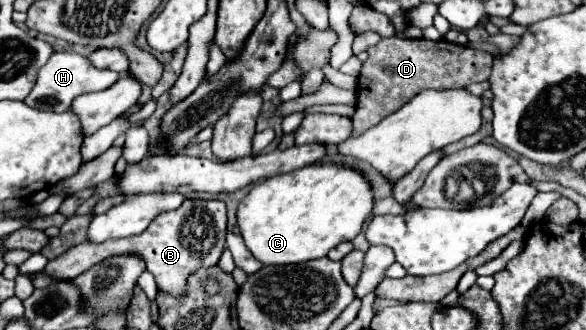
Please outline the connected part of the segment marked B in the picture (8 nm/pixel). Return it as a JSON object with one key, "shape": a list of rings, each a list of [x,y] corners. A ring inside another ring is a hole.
{"shape":[[[184,200],[180,208],[168,214],[160,214],[160,218],[152,220],[152,226],[144,230],[144,234],[122,238],[122,240],[108,240],[102,244],[82,242],[70,250],[66,250],[62,256],[50,260],[44,268],[46,274],[66,280],[76,278],[78,274],[86,272],[94,264],[112,258],[112,256],[124,256],[124,254],[136,254],[146,262],[146,270],[154,274],[158,290],[182,298],[186,294],[186,282],[188,278],[200,270],[216,266],[222,252],[226,248],[226,206],[218,200]]]}

